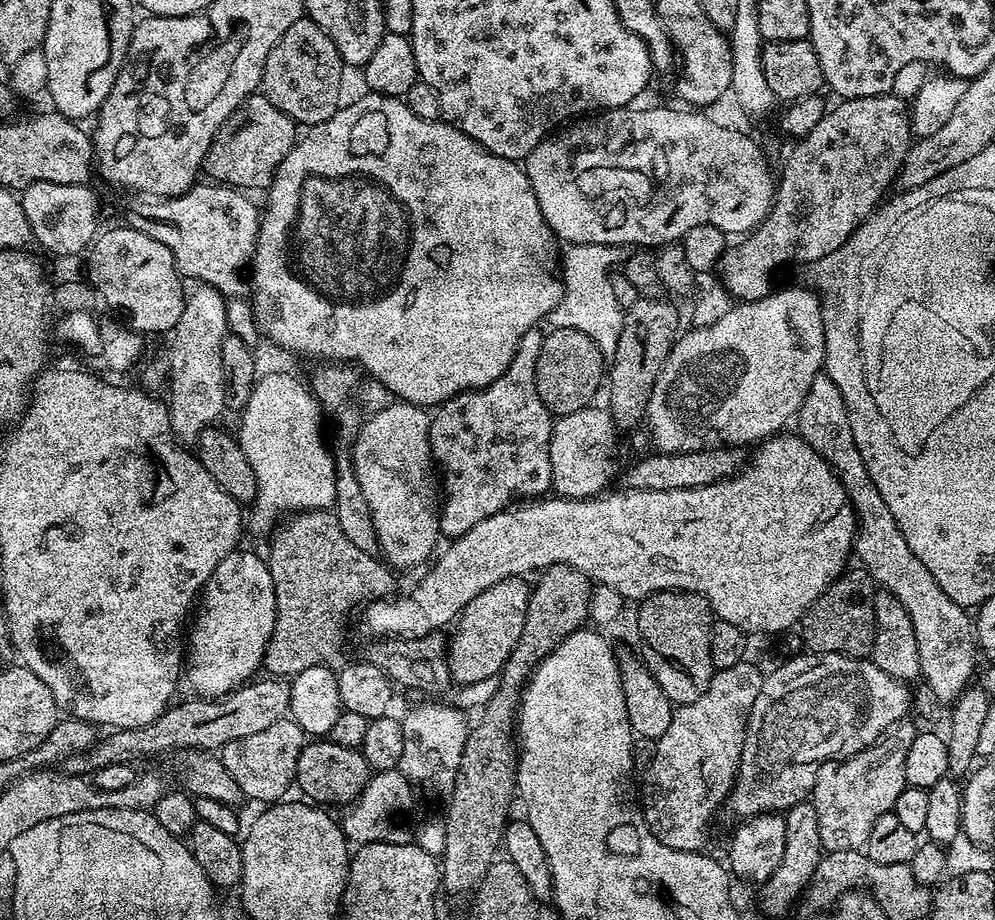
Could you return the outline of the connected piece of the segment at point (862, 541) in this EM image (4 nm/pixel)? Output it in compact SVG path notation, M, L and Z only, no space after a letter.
M818 375L814 382L810 382L810 390L802 402L800 411L794 417L795 423L800 423L799 436L808 443L820 457L827 462L848 495L848 503L856 512L856 539L854 541L855 559L872 575L872 579L883 591L894 594L902 606L910 614L910 622L914 622L914 638L918 638L918 658L920 659L920 676L923 683L935 694L945 706L955 704L965 688L973 683L972 675L976 672L976 656L978 657L978 645L974 631L974 620L971 615L934 582L934 574L918 562L918 554L910 550L902 530L898 530L898 522L894 522L894 514L890 514L890 506L886 506L882 494L878 494L878 486L874 486L874 478L866 470L866 462L862 462L862 454L858 454L858 446L854 446L854 434L850 431L850 418L846 410L846 402L842 402L842 394L838 386L830 382L826 375Z

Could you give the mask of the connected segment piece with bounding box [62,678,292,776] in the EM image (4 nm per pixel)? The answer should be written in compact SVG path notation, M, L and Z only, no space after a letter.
M261 678L241 684L219 698L191 698L173 703L154 722L137 728L121 728L101 735L86 752L68 756L62 762L70 776L95 773L102 766L136 762L139 756L156 756L159 752L179 753L181 750L219 750L225 744L274 726L289 715L291 683L284 678Z

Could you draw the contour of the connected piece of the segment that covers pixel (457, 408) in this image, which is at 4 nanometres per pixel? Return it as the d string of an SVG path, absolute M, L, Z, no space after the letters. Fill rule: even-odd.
M539 327L526 330L526 334L522 334L522 342L518 342L518 350L514 354L514 358L510 362L510 366L502 373L497 380L490 382L487 388L479 390L469 390L460 392L457 396L451 396L445 400L443 404L435 409L434 415L430 420L430 446L432 447L432 459L438 465L439 475L442 477L442 507L440 509L440 530L445 537L455 538L466 534L466 530L470 530L478 522L482 522L486 518L490 518L494 514L504 511L519 496L528 496L524 498L540 498L545 495L546 490L549 491L553 487L551 474L551 458L550 458L550 442L554 423L552 413L546 410L546 406L542 402L542 398L538 398L538 390L532 392L534 396L530 396L534 400L534 404L530 404L530 412L524 414L522 418L516 418L516 404L518 404L518 394L524 394L526 390L526 376L530 374L530 384L536 384L536 363L538 362L538 354L542 350L542 342L545 333ZM498 418L506 418L506 422L510 422L512 418L516 418L516 424L512 424L512 430L504 430L504 438L494 442L494 420ZM482 434L488 434L490 450L486 460L478 460L478 464L474 466L474 436L476 440L482 442Z

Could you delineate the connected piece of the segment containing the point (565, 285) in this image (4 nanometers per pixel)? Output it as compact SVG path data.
M569 244L562 252L562 291L558 306L547 316L546 320L552 328L566 330L582 330L586 338L590 338L600 353L610 358L618 346L618 334L622 334L622 322L625 309L618 306L618 298L614 298L612 263L616 260L617 249L610 244Z

